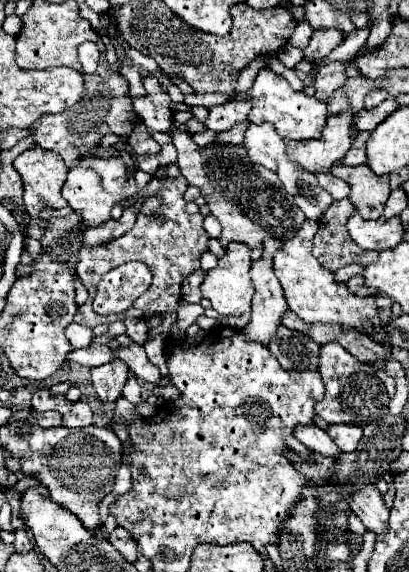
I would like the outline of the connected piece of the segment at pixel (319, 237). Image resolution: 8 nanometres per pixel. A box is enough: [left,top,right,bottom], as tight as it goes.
[313,199,379,271]

